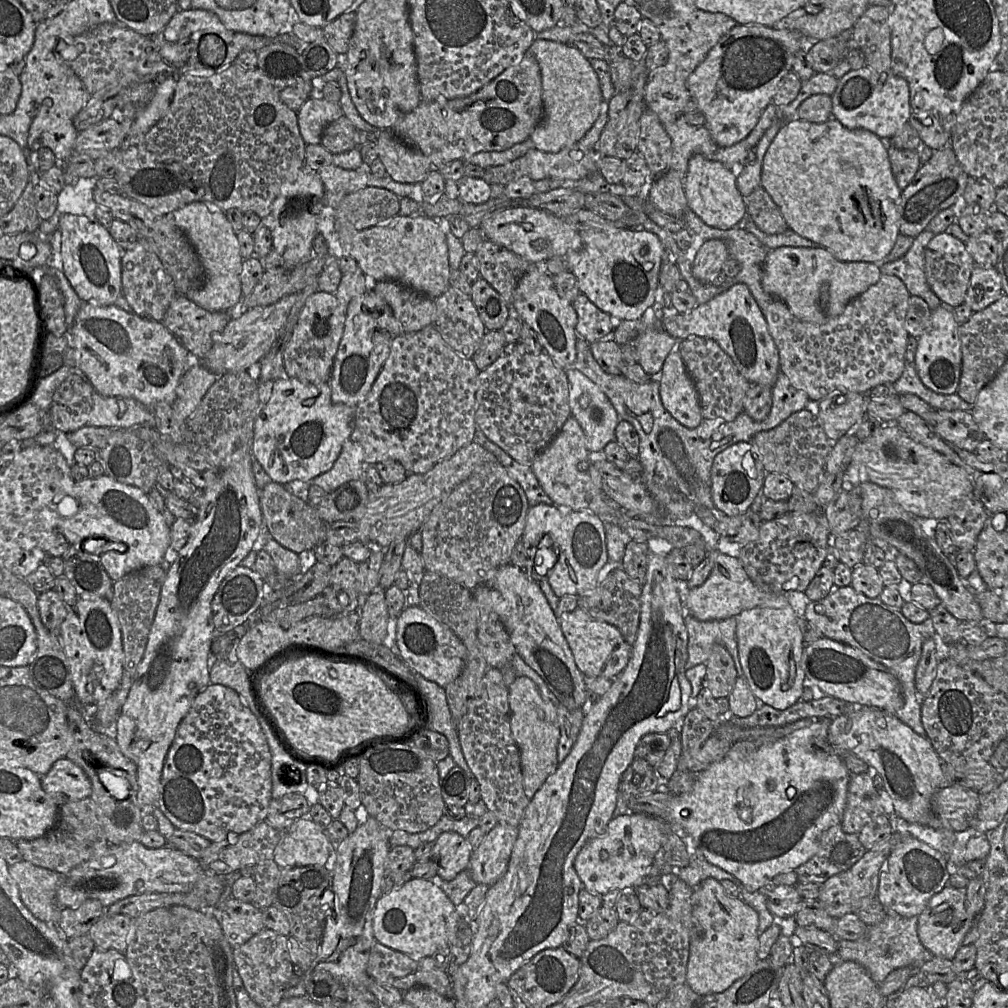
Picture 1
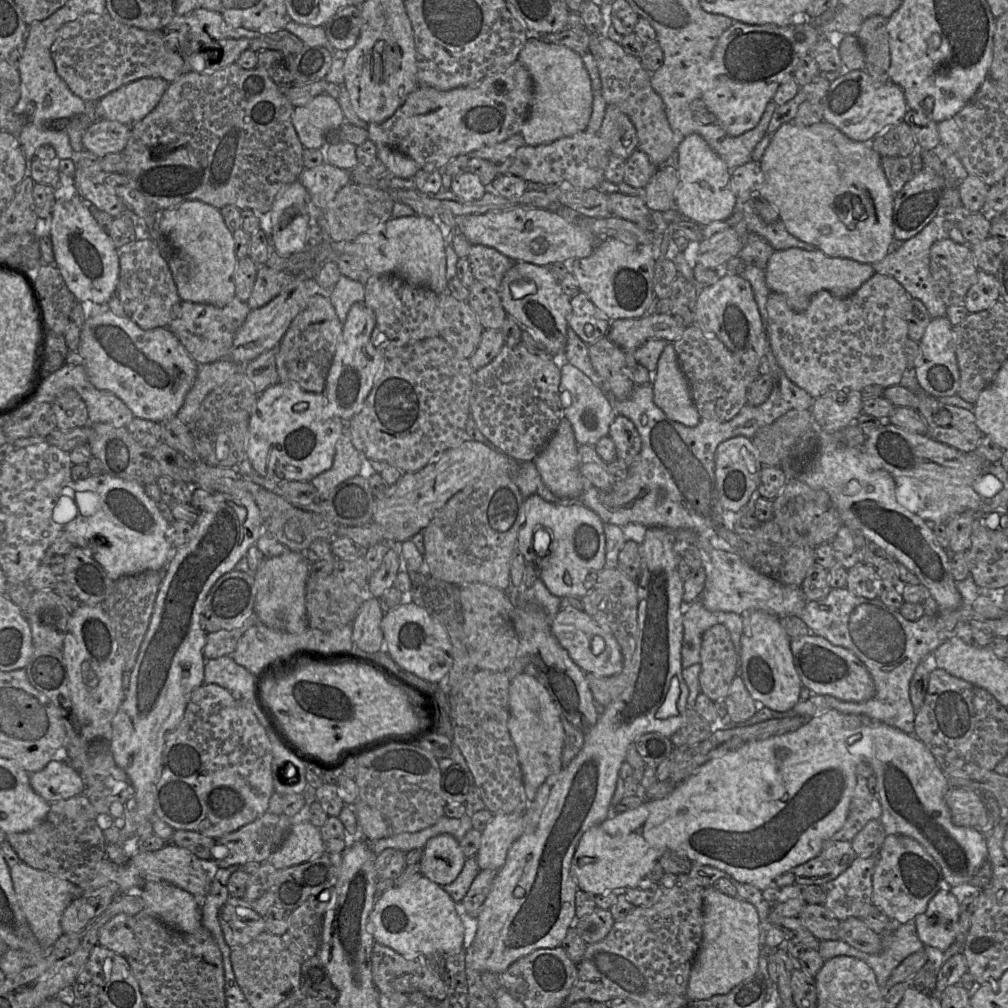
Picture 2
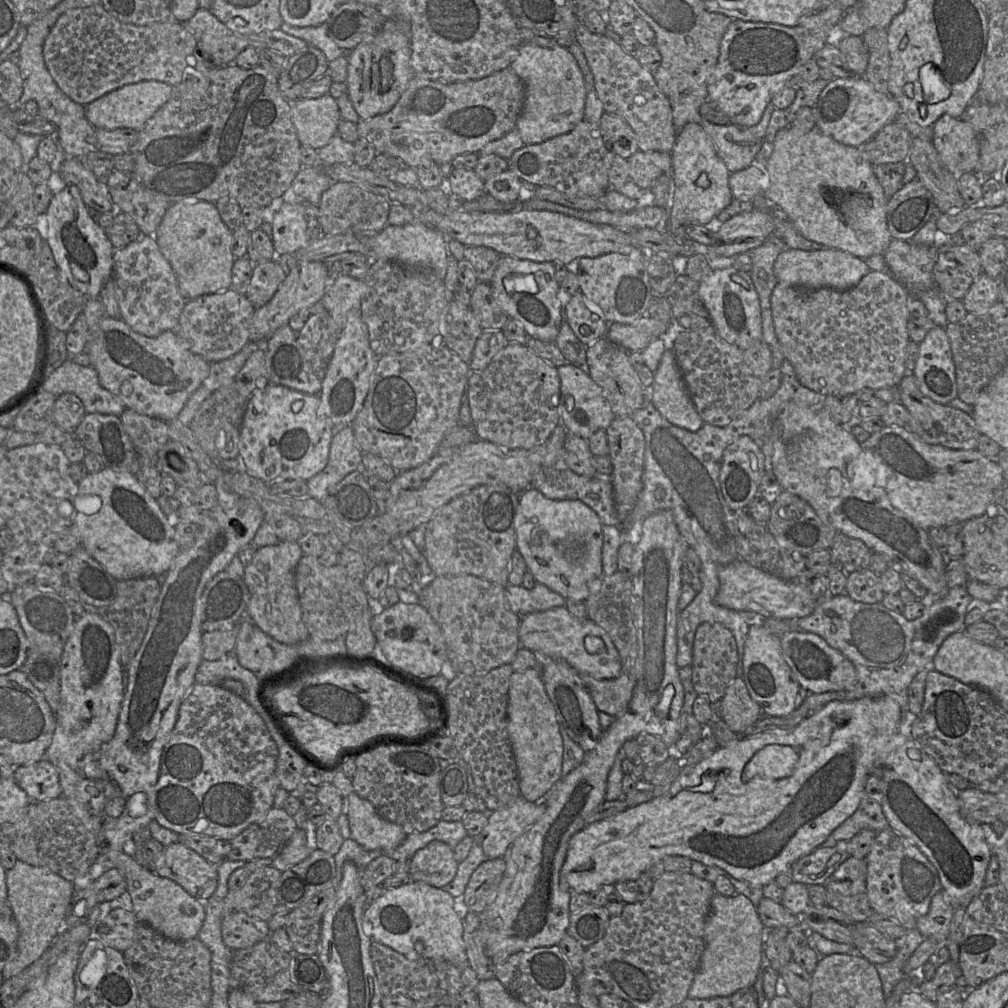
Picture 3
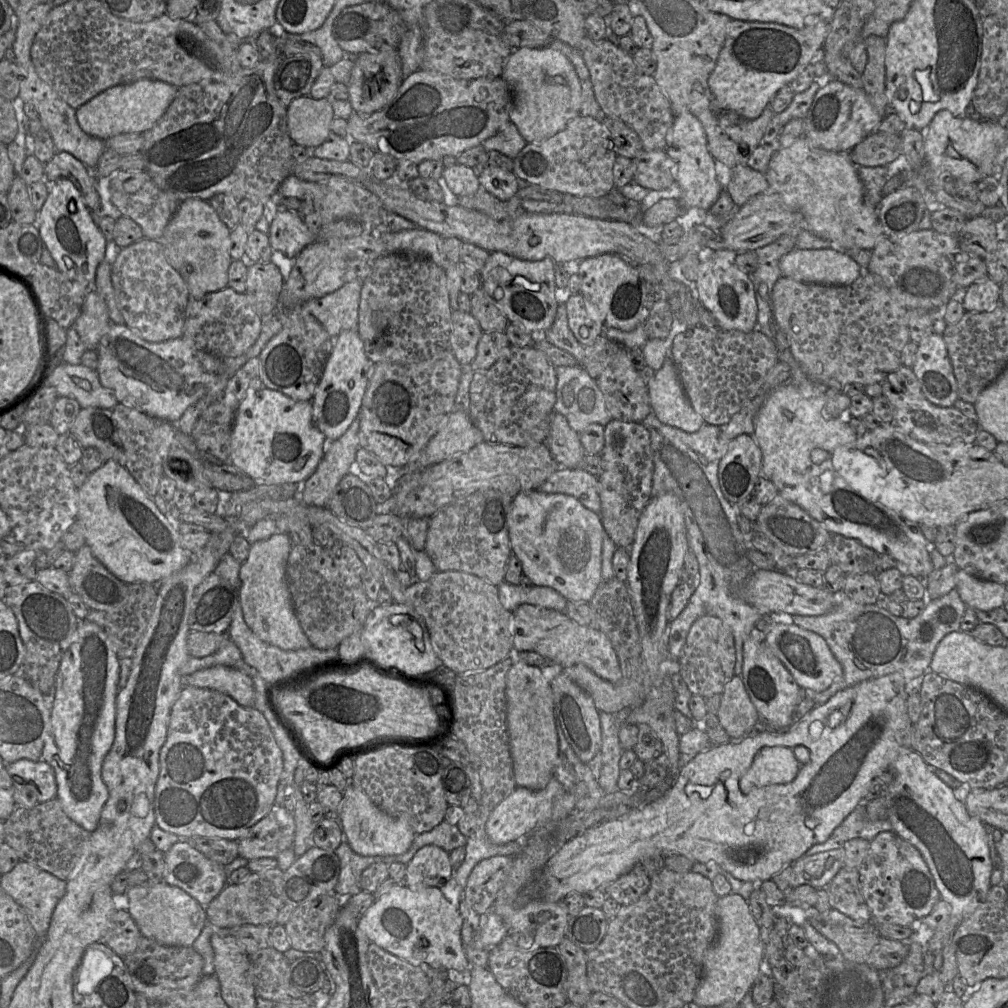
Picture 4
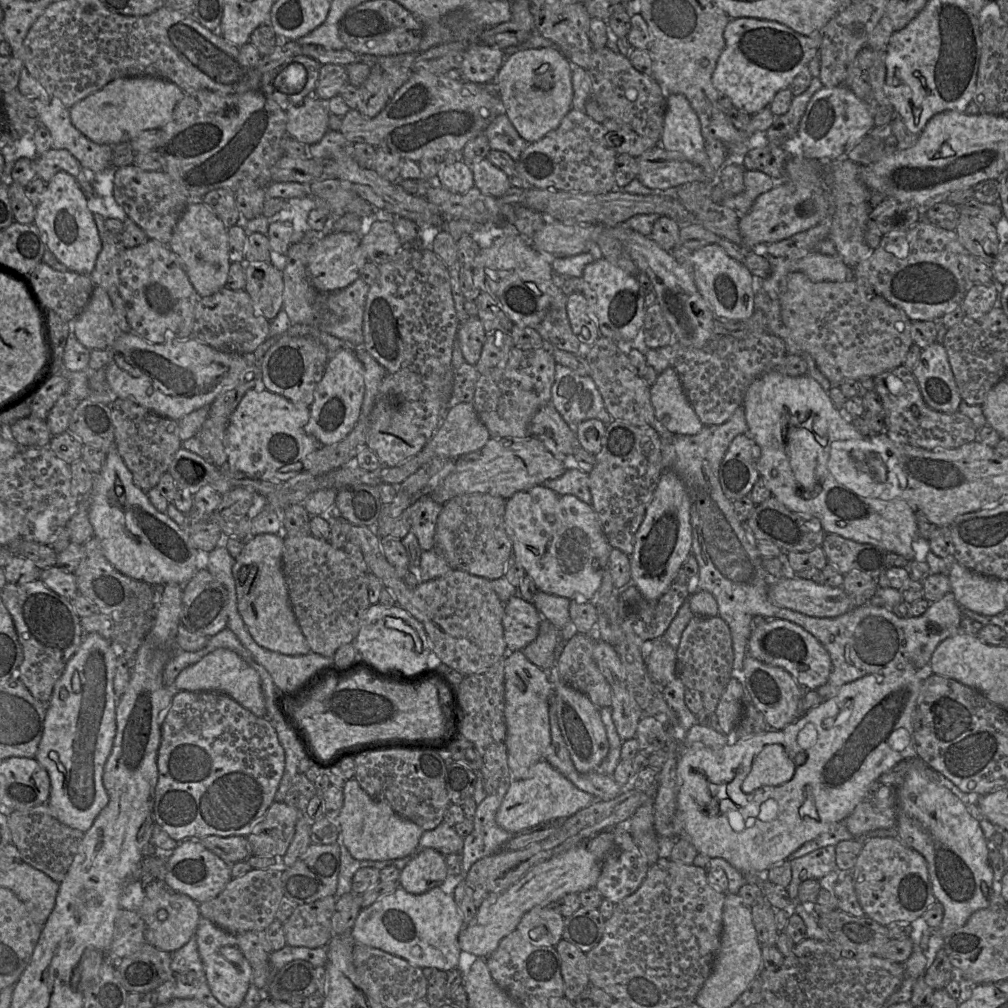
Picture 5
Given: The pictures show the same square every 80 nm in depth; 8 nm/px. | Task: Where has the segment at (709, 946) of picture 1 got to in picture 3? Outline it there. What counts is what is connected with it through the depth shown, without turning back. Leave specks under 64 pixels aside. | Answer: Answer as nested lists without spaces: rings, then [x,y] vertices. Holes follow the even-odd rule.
[[[715,892],[704,927],[705,949],[688,991],[688,998],[725,997],[738,990],[751,988],[761,969],[763,927],[756,907],[747,897],[737,893],[723,896]]]

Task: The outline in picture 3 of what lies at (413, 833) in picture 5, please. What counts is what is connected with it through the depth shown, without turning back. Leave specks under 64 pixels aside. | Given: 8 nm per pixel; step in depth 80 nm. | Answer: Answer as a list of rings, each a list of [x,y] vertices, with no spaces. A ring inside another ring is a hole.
[[[354,791],[343,799],[342,814],[348,816],[351,838],[365,850],[392,849],[407,836],[401,826],[382,817]]]

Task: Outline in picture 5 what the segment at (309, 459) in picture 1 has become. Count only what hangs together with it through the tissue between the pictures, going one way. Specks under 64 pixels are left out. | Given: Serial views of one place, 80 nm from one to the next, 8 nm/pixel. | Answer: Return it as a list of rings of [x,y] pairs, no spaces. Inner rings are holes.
[[[249,389],[231,414],[225,432],[227,465],[251,478],[285,482],[304,471],[304,459],[321,445],[304,430],[310,408],[264,389]]]

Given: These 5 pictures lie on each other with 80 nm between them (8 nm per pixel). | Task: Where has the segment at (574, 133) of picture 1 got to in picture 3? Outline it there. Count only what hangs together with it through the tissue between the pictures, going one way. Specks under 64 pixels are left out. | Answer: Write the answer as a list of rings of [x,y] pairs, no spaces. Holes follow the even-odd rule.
[[[525,44],[510,68],[525,87],[524,105],[516,124],[524,144],[538,144],[565,134],[583,120],[585,82],[576,59],[567,47]]]

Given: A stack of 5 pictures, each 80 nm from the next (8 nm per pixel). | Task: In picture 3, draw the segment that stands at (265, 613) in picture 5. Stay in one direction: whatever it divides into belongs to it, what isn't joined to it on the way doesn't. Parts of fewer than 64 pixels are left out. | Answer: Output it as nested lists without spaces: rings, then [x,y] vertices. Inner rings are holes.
[[[280,541],[276,545],[260,547],[250,564],[245,566],[242,577],[250,593],[246,617],[267,635],[288,645],[310,637],[295,585],[295,570],[303,555],[297,542]]]

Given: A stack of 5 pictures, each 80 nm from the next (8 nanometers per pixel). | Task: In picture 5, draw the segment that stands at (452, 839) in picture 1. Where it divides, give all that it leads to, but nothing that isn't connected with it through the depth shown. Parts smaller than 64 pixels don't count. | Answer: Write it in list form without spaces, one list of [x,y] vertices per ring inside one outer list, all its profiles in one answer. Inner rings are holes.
[[[426,848],[400,871],[398,884],[411,894],[423,894],[439,887],[447,877],[445,856]]]

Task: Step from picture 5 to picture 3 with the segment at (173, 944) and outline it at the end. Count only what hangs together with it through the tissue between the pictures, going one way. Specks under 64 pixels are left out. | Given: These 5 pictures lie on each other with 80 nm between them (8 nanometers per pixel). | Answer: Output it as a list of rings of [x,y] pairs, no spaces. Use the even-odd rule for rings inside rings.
[[[102,828],[98,833],[98,845],[101,854],[104,854],[111,863],[111,867],[116,868],[124,877],[127,892],[132,901],[132,912],[138,922],[148,924],[166,938],[174,941],[186,941],[198,936],[205,919],[203,904],[172,880],[149,871],[124,852],[110,849],[106,845]]]

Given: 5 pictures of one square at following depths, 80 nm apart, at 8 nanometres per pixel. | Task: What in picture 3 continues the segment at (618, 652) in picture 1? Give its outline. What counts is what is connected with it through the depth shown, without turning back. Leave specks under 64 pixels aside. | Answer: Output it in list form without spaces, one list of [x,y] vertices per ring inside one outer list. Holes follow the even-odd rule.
[[[565,606],[522,616],[519,641],[522,648],[564,661],[579,673],[587,673],[596,679],[616,679],[621,672],[619,653],[607,632],[588,617],[581,619],[573,616]]]

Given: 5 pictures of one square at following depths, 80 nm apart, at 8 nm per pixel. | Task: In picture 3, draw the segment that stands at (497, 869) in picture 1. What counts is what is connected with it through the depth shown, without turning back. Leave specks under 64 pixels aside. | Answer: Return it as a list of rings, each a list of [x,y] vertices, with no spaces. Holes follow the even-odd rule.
[[[521,795],[507,806],[489,812],[488,822],[479,835],[479,843],[487,859],[505,857],[515,840],[544,812],[544,801],[530,802]]]

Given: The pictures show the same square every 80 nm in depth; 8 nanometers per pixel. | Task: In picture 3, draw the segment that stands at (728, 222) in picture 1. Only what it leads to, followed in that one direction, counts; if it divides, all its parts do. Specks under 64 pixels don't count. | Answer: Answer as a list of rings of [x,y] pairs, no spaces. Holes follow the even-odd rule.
[[[688,123],[677,132],[675,144],[670,151],[672,158],[672,199],[668,213],[668,229],[677,229],[687,224],[708,224],[733,200],[729,186],[730,172],[721,158],[706,131],[697,123]]]

